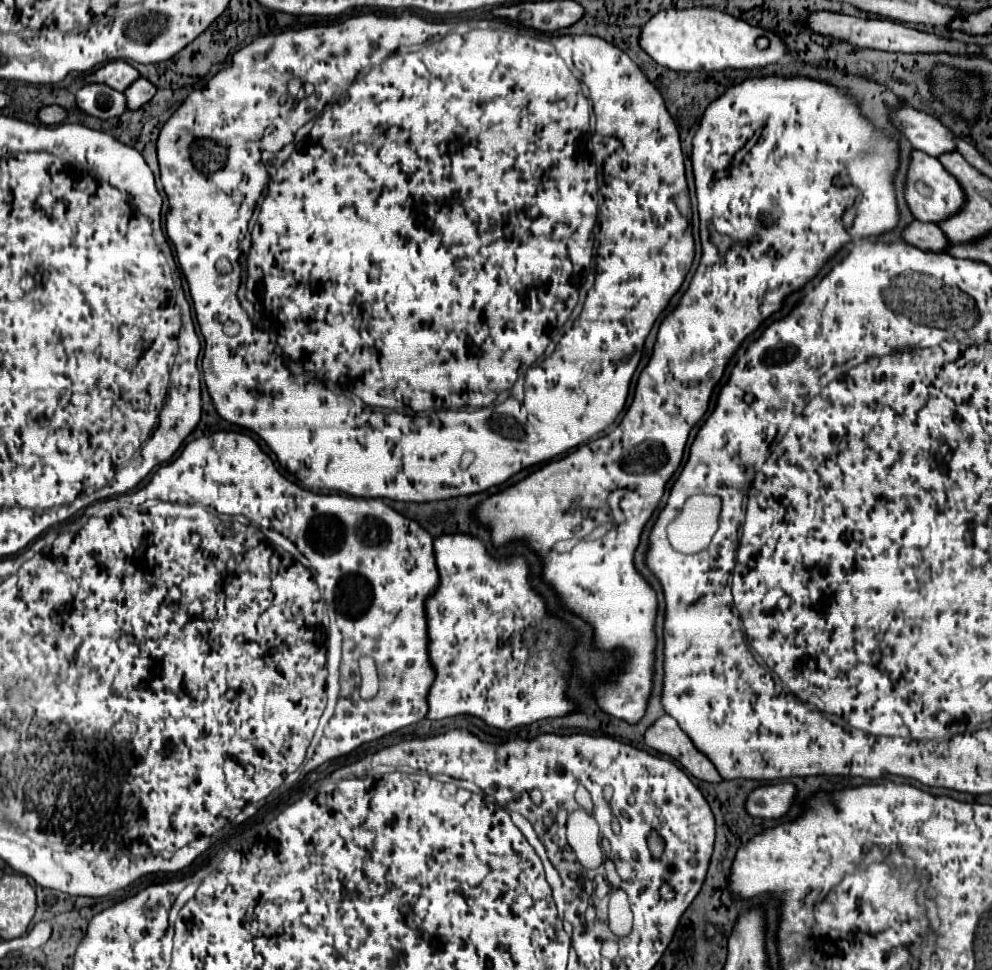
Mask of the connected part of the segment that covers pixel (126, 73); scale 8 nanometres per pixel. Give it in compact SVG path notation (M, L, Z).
M117 60L117 62L109 62L105 66L101 66L95 74L87 76L85 82L105 82L107 86L113 86L115 90L127 90L141 74L127 64L125 60Z

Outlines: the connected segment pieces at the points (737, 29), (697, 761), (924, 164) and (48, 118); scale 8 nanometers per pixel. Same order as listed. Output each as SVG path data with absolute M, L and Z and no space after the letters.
M685 8L685 10L663 10L655 14L641 32L641 48L661 66L671 70L725 70L725 68L763 68L775 64L789 54L789 46L783 36L767 50L759 50L755 40L761 34L779 34L777 30L765 30L751 26L745 20L733 18L731 14L719 12L717 8Z
M663 716L659 718L645 734L645 744L653 750L657 750L659 754L671 756L673 760L677 760L691 776L705 780L705 782L721 782L723 778L719 776L717 768L713 766L713 762L701 754L695 744L689 740L689 736L679 728L677 720L673 720L671 716Z
M919 150L913 152L911 168L909 168L909 174L907 174L905 200L907 200L911 212L915 214L917 220L933 222L933 224L939 224L939 222L959 214L967 204L967 196L963 192L963 188L959 186L957 178L953 174L949 174L937 158L931 158L929 154L919 152Z
M45 106L39 110L39 120L43 124L61 124L67 118L67 110L61 106Z

